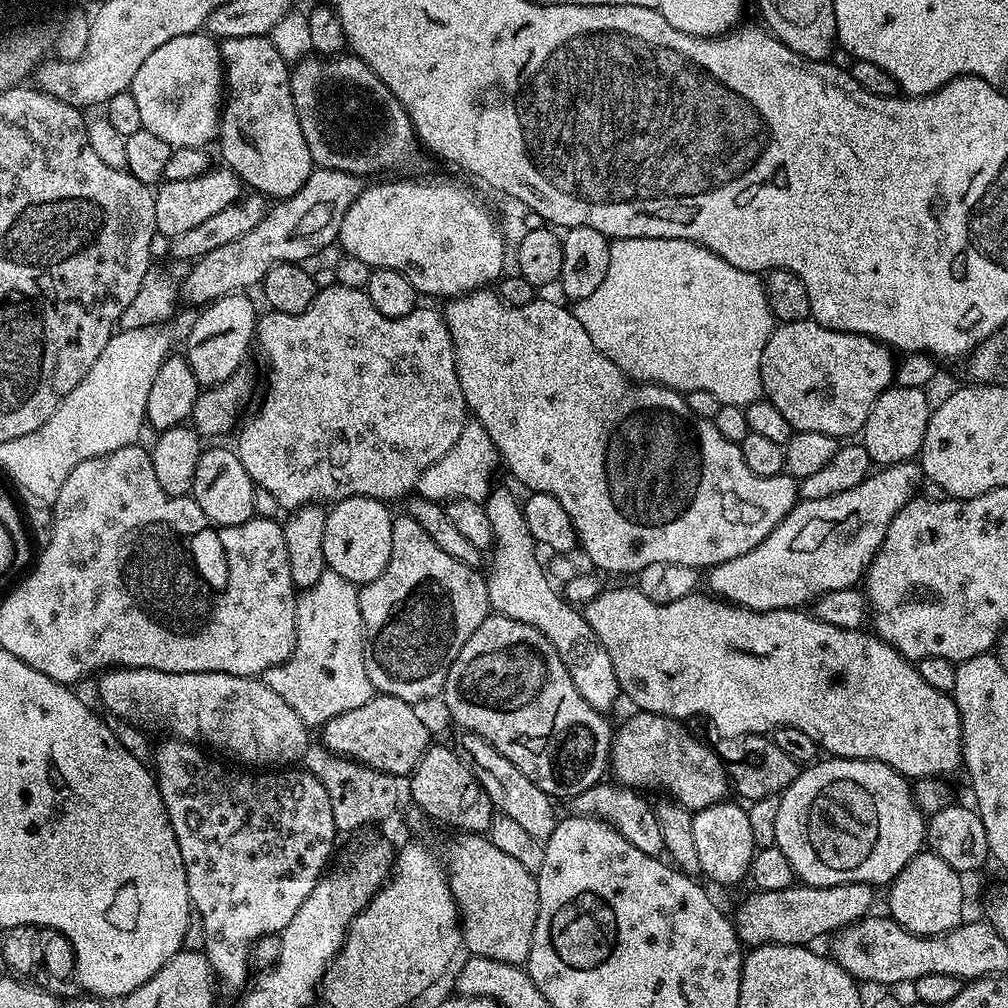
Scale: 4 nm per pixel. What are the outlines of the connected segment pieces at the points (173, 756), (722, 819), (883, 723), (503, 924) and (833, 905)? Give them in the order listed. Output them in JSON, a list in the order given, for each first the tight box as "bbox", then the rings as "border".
[{"bbox":[154,738,338,993],"border":[[[168,738],[165,741],[165,744],[161,748],[159,745],[154,752],[154,775],[156,784],[160,787],[162,802],[168,811],[170,826],[176,835],[178,850],[182,850],[182,862],[186,866],[188,899],[191,907],[202,916],[202,926],[205,927],[203,953],[208,958],[208,964],[212,967],[219,987],[221,984],[226,991],[239,993],[249,983],[248,955],[252,952],[252,940],[260,940],[263,936],[273,935],[272,937],[275,937],[283,932],[286,926],[290,926],[290,918],[294,918],[294,914],[298,914],[298,906],[302,906],[302,902],[306,902],[306,898],[310,898],[310,890],[314,890],[316,881],[325,875],[326,869],[329,867],[328,859],[332,856],[332,847],[335,846],[336,837],[338,837],[330,796],[322,782],[307,770],[299,770],[300,772],[292,772],[296,770],[240,770],[244,772],[235,772],[234,769],[227,768],[226,765],[219,764],[216,760],[211,760],[207,756],[209,753],[195,743],[175,738]]]},{"bbox":[693,802,757,884],"border":[[[721,802],[701,808],[693,815],[694,843],[698,849],[700,871],[716,884],[736,884],[749,875],[752,857],[757,851],[754,833],[750,830],[747,807]]]},{"bbox":[583,587,964,778],"border":[[[635,587],[630,588],[612,588],[609,590],[601,590],[598,592],[594,599],[586,604],[583,609],[585,618],[588,619],[588,625],[594,630],[594,634],[598,634],[598,638],[602,642],[602,646],[606,646],[606,650],[610,654],[610,666],[614,666],[614,674],[618,678],[618,686],[621,693],[625,697],[629,696],[630,699],[636,703],[635,707],[641,712],[653,712],[654,714],[662,714],[663,716],[675,716],[677,718],[688,718],[684,716],[709,716],[710,719],[716,720],[716,724],[725,732],[725,737],[731,738],[734,736],[754,736],[757,734],[768,734],[777,728],[797,728],[802,730],[802,734],[810,734],[810,738],[814,738],[814,742],[821,749],[824,748],[825,753],[831,754],[836,758],[847,758],[850,760],[881,760],[886,766],[890,766],[895,772],[899,772],[901,776],[905,778],[921,778],[924,776],[935,776],[937,778],[948,778],[948,775],[957,767],[958,769],[962,764],[962,753],[964,751],[964,743],[962,743],[962,722],[960,721],[960,715],[958,714],[958,706],[955,699],[949,693],[942,690],[934,690],[934,686],[930,686],[929,683],[922,678],[919,667],[913,661],[908,660],[901,652],[899,652],[894,646],[890,646],[884,640],[881,640],[879,636],[873,634],[868,630],[853,630],[851,628],[839,628],[833,624],[827,624],[819,620],[816,615],[806,613],[804,610],[797,610],[795,608],[779,608],[773,612],[755,612],[749,608],[740,608],[737,604],[729,604],[719,598],[713,598],[711,595],[703,594],[704,596],[698,596],[699,594],[691,594],[684,598],[679,598],[678,601],[670,602],[666,605],[659,605],[658,602],[652,602],[650,599],[644,597],[641,592],[637,591]]]},{"bbox":[446,834,538,965],"border":[[[464,834],[446,856],[448,885],[456,900],[458,923],[462,933],[462,944],[473,956],[490,958],[500,964],[523,965],[530,954],[530,946],[534,942],[534,926],[538,922],[538,886],[536,877],[526,866],[521,866],[515,858],[498,850],[484,834]]]},{"bbox":[734,882,877,946],"border":[[[803,882],[793,883],[791,888],[782,890],[753,891],[753,896],[748,896],[736,908],[734,927],[736,936],[744,946],[759,946],[761,944],[799,944],[811,945],[811,940],[819,936],[825,938],[845,928],[847,924],[858,922],[862,917],[873,911],[872,903],[876,900],[877,889],[870,884],[839,884],[838,886],[822,886],[816,888],[813,884]]]}]

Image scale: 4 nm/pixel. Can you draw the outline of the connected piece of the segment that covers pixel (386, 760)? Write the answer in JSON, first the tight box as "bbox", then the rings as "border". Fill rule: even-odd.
{"bbox":[322,695,430,778],"border":[[[373,695],[362,706],[346,710],[346,714],[338,714],[338,718],[330,718],[330,722],[322,725],[322,744],[329,752],[359,761],[374,771],[382,771],[397,778],[407,777],[415,770],[424,751],[430,747],[428,728],[423,718],[412,708],[415,707],[409,701],[397,696]]]}

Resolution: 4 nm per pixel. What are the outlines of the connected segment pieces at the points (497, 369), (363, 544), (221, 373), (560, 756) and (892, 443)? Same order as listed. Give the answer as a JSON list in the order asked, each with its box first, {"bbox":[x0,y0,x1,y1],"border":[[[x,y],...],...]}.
[{"bbox":[442,290,798,574],"border":[[[492,290],[466,292],[449,299],[445,304],[448,305],[442,308],[442,315],[452,335],[456,369],[469,413],[474,417],[475,423],[481,424],[486,434],[490,434],[497,457],[502,461],[503,467],[505,464],[512,471],[512,476],[518,483],[525,484],[529,493],[545,492],[558,498],[562,510],[566,510],[574,526],[579,547],[601,573],[637,574],[652,562],[685,564],[699,570],[714,568],[754,550],[754,546],[761,544],[783,522],[788,511],[796,507],[798,484],[795,479],[787,474],[770,478],[754,474],[754,470],[746,466],[746,458],[742,458],[740,446],[722,438],[715,422],[694,415],[681,393],[662,384],[637,382],[618,366],[614,366],[614,362],[610,362],[606,354],[602,354],[598,346],[590,342],[590,334],[586,334],[582,322],[578,322],[571,307],[559,308],[552,300],[537,298],[521,308],[511,308],[509,304],[500,301],[500,297]]]},{"bbox":[322,496,394,584],"border":[[[351,496],[335,501],[326,512],[326,530],[322,534],[322,554],[327,571],[342,574],[351,584],[374,582],[390,562],[394,512],[383,500],[369,496]]]},{"bbox":[186,294,258,386],"border":[[[233,294],[213,300],[201,311],[198,322],[190,329],[186,341],[186,359],[194,378],[202,386],[224,384],[237,375],[244,355],[254,344],[254,329],[258,311],[248,294]]]},{"bbox":[443,614,614,798],"border":[[[489,614],[482,626],[470,634],[458,658],[454,658],[446,674],[443,700],[457,729],[473,732],[490,742],[498,754],[510,758],[547,796],[571,798],[582,794],[582,790],[601,783],[609,771],[614,735],[613,725],[608,725],[609,717],[594,710],[594,706],[578,694],[578,686],[574,686],[562,658],[558,658],[558,650],[526,622]]]},{"bbox":[862,388,933,465],"border":[[[887,388],[870,410],[862,433],[862,443],[873,465],[902,464],[917,459],[926,438],[926,426],[932,417],[933,405],[928,404],[929,393],[922,388]]]}]

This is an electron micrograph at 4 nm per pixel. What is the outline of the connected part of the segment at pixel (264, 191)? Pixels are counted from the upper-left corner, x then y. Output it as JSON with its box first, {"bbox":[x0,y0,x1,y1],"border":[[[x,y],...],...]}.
{"bbox":[218,36,313,198],"border":[[[268,36],[220,40],[226,99],[220,113],[218,145],[225,165],[253,193],[265,198],[292,196],[310,178],[313,170],[310,146],[298,126],[298,110],[290,90],[289,61],[274,50]]]}

